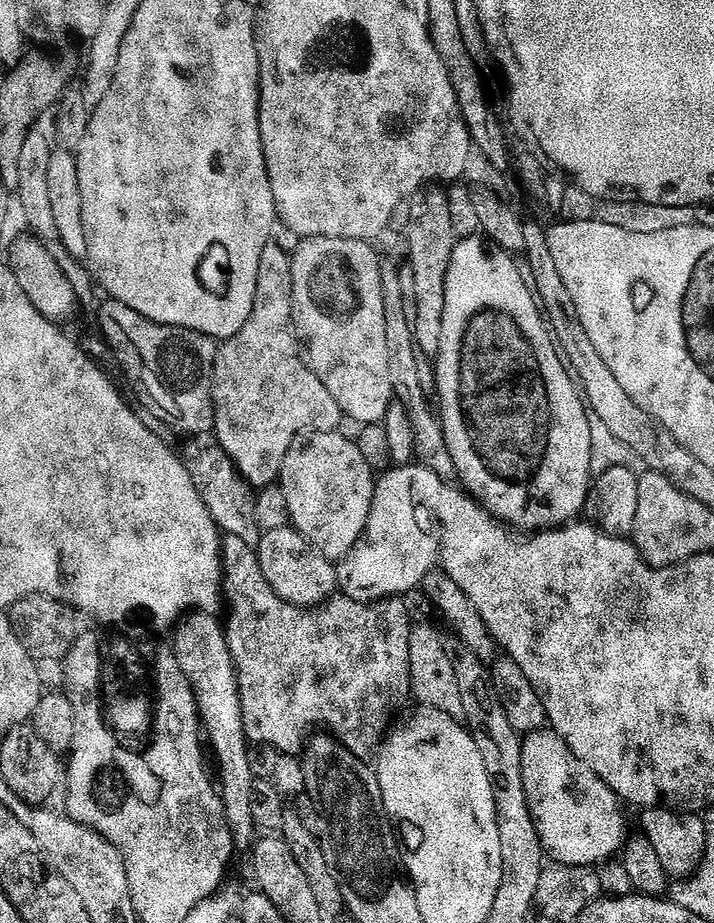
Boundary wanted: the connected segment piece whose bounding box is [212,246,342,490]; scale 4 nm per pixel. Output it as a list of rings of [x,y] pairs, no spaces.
[[[275,246],[269,247],[264,255],[260,257],[258,262],[258,274],[256,278],[256,289],[254,290],[254,304],[250,310],[250,318],[246,318],[246,326],[242,326],[242,330],[238,330],[238,334],[234,334],[230,339],[223,341],[216,348],[216,359],[212,361],[212,422],[214,425],[214,435],[218,443],[219,451],[231,461],[233,467],[239,473],[244,483],[253,489],[259,490],[277,483],[280,475],[280,467],[284,461],[284,455],[290,445],[296,440],[296,437],[303,436],[305,432],[334,432],[341,427],[342,413],[338,402],[334,402],[334,398],[330,398],[330,394],[320,380],[308,367],[307,363],[296,353],[296,348],[292,345],[294,341],[293,333],[290,331],[292,322],[292,266],[289,257],[284,256],[284,252]]]

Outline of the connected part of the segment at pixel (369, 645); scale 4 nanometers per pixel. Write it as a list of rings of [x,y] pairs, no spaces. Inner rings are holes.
[[[230,535],[220,542],[220,566],[226,604],[228,600],[226,641],[236,668],[247,739],[276,752],[299,753],[313,731],[311,728],[321,724],[321,729],[331,733],[357,761],[364,762],[368,755],[369,759],[383,741],[385,729],[393,723],[392,715],[412,696],[409,644],[414,621],[408,617],[405,601],[393,598],[367,604],[336,594],[314,608],[287,604],[270,590],[255,551],[242,538]]]

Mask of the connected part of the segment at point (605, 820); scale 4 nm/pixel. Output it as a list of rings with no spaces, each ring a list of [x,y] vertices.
[[[551,730],[529,732],[521,746],[522,782],[540,835],[540,847],[556,864],[587,868],[608,862],[626,839],[621,801],[583,764],[566,742]]]

